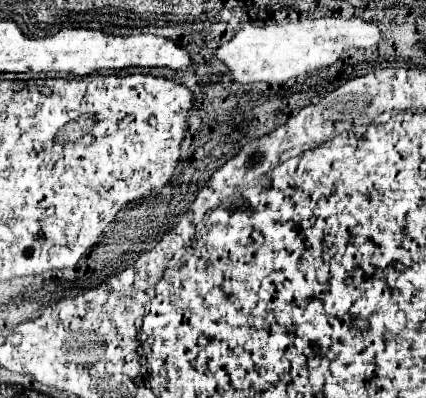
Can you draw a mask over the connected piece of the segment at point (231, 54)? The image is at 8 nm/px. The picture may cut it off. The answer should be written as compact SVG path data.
M362 16L352 18L320 18L304 20L300 24L274 24L274 26L254 26L244 24L244 28L226 44L216 50L216 56L230 68L232 78L242 84L268 82L284 84L290 78L306 76L312 70L326 68L334 64L342 52L350 48L370 48L382 40L382 30L376 22L368 22Z

